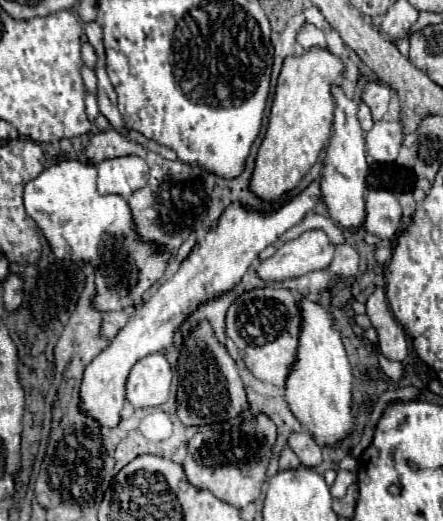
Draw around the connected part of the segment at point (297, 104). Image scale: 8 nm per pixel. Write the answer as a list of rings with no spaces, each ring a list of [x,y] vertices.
[[[310,47],[300,57],[284,59],[268,131],[258,151],[256,169],[250,183],[250,189],[260,199],[276,201],[280,195],[294,189],[316,163],[320,149],[332,135],[332,117],[336,107],[336,101],[332,101],[332,85],[344,71],[344,59],[322,47]]]

